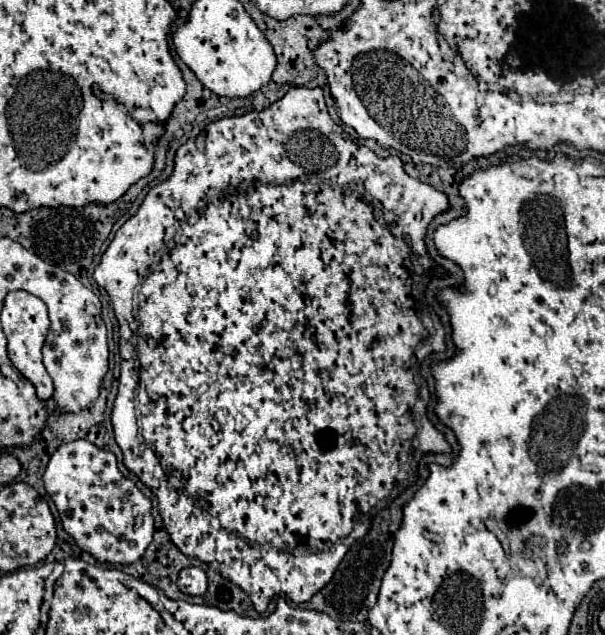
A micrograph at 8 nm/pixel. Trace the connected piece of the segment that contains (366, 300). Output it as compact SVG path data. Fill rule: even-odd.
M289 88L287 94L269 108L261 112L249 112L245 116L221 118L205 128L205 136L201 132L197 138L189 138L175 154L173 174L165 182L153 186L147 192L135 216L131 216L117 230L115 238L111 240L109 248L101 258L101 264L93 272L95 282L107 290L119 323L119 336L121 336L119 350L123 360L111 420L115 428L115 440L123 450L123 462L157 496L159 514L175 546L179 546L179 550L185 552L187 556L195 556L207 564L217 564L221 576L229 578L239 588L243 588L243 592L247 592L257 612L265 612L269 600L279 592L285 592L297 604L307 602L313 594L317 594L333 578L339 562L349 550L349 546L341 538L349 536L355 518L359 514L367 514L377 502L385 500L391 494L395 484L407 478L401 464L407 460L409 452L413 452L411 440L415 438L417 432L411 414L413 402L417 400L417 386L413 382L413 374L409 372L409 360L413 356L415 346L427 336L427 330L417 318L415 310L405 304L407 300L403 300L405 296L411 296L411 290L415 288L415 280L411 274L407 274L403 262L405 258L409 258L409 252L413 250L415 256L413 260L417 266L415 272L427 272L433 266L423 242L425 230L427 224L433 220L433 216L445 212L447 208L449 208L447 196L435 190L433 186L417 178L411 178L403 170L403 162L399 160L399 156L379 158L373 150L353 144L351 136L347 136L347 132L331 120L321 88ZM293 142L299 144L297 150L291 150ZM355 180L363 182L367 196L375 198L389 212L397 216L397 226L403 232L403 240L411 248L401 238L395 238L391 234L389 226L383 220L383 214L375 212L373 204L367 204L363 194L357 192ZM137 284L141 284L141 292L137 292L137 318L135 318L133 288ZM137 320L141 320L141 336L138 342ZM137 358L140 364L140 378L135 371ZM138 384L141 432L145 438L139 434L139 424L135 414L135 388ZM295 548L309 548L309 550L293 554L291 550Z

